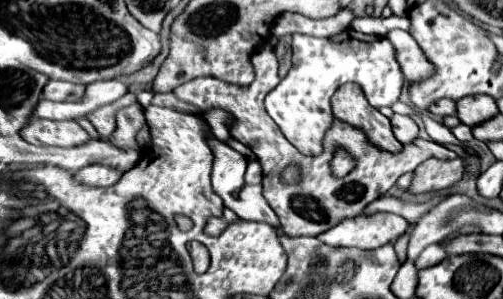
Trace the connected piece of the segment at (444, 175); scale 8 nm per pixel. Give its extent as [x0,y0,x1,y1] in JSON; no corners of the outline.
[409,159,463,193]

